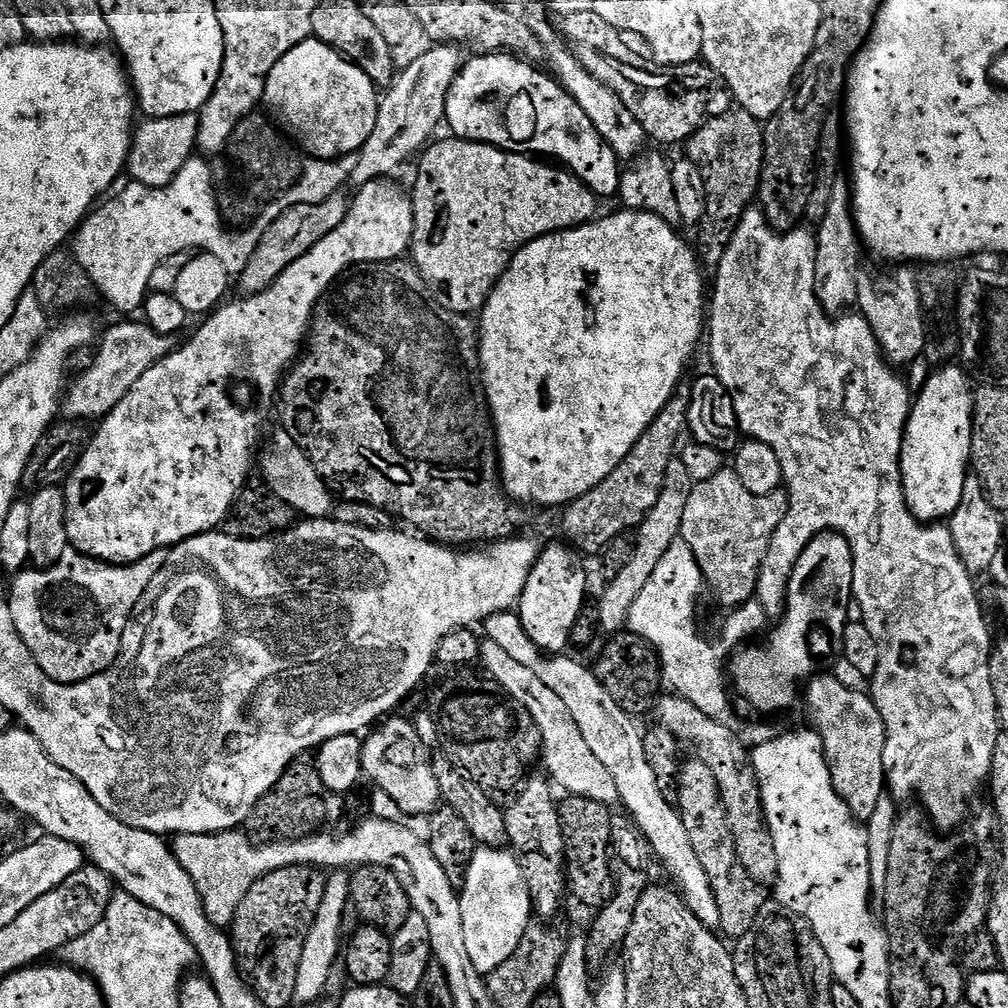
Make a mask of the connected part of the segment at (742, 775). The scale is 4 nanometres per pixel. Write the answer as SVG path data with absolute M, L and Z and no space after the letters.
M664 694L657 699L654 705L655 716L655 723L659 727L670 730L670 734L674 734L685 745L693 744L700 751L697 752L699 759L706 761L710 770L714 770L714 779L718 781L722 802L730 818L730 830L736 839L738 862L746 866L746 874L750 874L750 878L759 884L775 885L778 878L778 854L774 850L774 838L770 838L764 817L760 783L752 765L749 745L744 743L737 729L735 732L735 727L710 718L710 714L702 714L694 702L683 700L675 694Z

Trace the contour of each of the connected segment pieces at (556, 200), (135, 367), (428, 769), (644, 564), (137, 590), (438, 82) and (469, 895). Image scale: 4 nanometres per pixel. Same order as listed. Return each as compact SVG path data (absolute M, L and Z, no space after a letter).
M447 139L429 143L419 157L420 173L416 176L416 185L410 188L414 210L410 260L432 289L436 301L446 306L446 310L476 314L520 249L551 232L564 232L567 228L592 223L598 216L598 197L579 176L573 176L560 166L551 168L548 165L551 163L543 159L506 152L493 144L481 144L479 140Z
M147 323L140 324L116 324L108 333L101 335L98 347L95 349L96 357L92 365L77 378L67 389L62 400L62 412L72 422L99 422L126 398L126 394L162 358L166 358L178 347L176 336L163 336L158 334Z
M400 714L389 715L381 719L367 736L362 750L363 775L367 779L369 776L377 789L394 798L406 816L428 816L441 807L438 778L434 778L432 769L433 753L428 752L419 730L410 721L403 720Z
M673 458L670 466L666 466L666 482L662 482L662 494L658 494L654 510L650 510L639 528L635 529L630 562L626 562L626 566L622 566L622 570L618 570L618 574L607 581L608 585L605 586L600 600L598 599L601 633L615 634L627 625L630 606L634 606L634 601L638 594L642 594L646 582L650 582L666 550L670 550L672 543L680 539L682 514L686 511L686 501L690 498L692 486L690 474L686 474L686 466L679 458Z
M160 548L132 564L109 564L70 550L54 566L29 567L15 573L8 605L16 632L51 680L77 684L108 670L120 657L129 631L128 619L136 603L145 599L147 587L162 569L168 551Z
M436 44L429 52L422 54L418 62L410 62L410 66L397 75L385 91L389 92L385 96L383 93L379 101L374 130L359 150L354 174L348 176L348 184L353 189L361 188L366 182L396 174L392 172L398 171L437 135L436 127L445 119L444 111L452 84L465 63L465 53L457 45Z
M477 847L460 888L460 905L469 957L487 976L514 954L532 923L532 899L519 859L504 848Z

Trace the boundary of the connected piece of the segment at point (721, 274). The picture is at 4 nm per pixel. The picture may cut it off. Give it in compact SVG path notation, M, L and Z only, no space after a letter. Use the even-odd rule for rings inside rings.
M753 206L742 214L739 226L728 243L726 254L722 254L722 262L714 270L716 285L710 288L710 303L706 308L706 348L712 355L711 371L720 379L722 386L734 398L734 414L738 414L740 431L749 440L757 440L770 446L774 454L778 454L778 462L782 462L784 475L783 487L788 493L788 509L786 518L774 530L770 538L770 546L766 550L766 558L760 567L760 577L756 583L754 599L760 603L762 610L766 610L769 618L779 618L784 615L784 598L788 595L788 583L792 577L794 566L806 546L818 534L836 531L845 536L850 542L850 550L854 558L854 574L856 587L854 600L861 604L862 623L874 642L878 642L878 670L870 678L870 695L865 692L847 689L838 682L836 676L825 672L807 681L806 704L813 720L811 723L815 731L823 739L824 755L827 758L831 782L839 796L846 802L848 809L857 820L866 822L874 814L886 788L884 782L888 779L887 791L893 800L903 802L911 796L917 796L919 807L926 813L929 821L940 830L956 830L969 819L968 807L972 799L980 792L980 787L989 783L992 774L992 759L996 753L996 737L1000 734L1000 713L996 711L994 686L990 682L990 666L988 660L992 657L994 636L988 633L988 620L984 617L986 611L978 588L972 585L973 573L966 570L962 558L958 558L958 550L954 550L954 538L950 530L940 522L921 522L914 513L908 511L904 502L904 485L900 483L900 455L904 431L908 425L908 416L912 412L914 403L913 393L908 393L908 384L899 376L897 369L889 364L880 351L880 344L876 341L874 330L870 322L866 322L863 314L840 314L833 318L825 312L816 293L814 282L814 266L816 265L816 237L804 226L797 226L790 232L775 232L769 226L759 207ZM912 659L912 664L904 664L904 660Z

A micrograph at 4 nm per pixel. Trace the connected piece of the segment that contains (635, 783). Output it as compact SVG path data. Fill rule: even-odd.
M515 611L499 612L483 621L483 635L487 639L498 642L510 658L516 659L521 666L534 670L558 698L562 698L566 710L570 710L570 718L578 722L578 730L582 730L582 738L586 738L591 752L598 757L598 762L610 770L610 778L618 786L619 803L624 804L623 811L635 821L647 847L653 855L660 858L669 874L676 880L676 885L684 897L687 908L704 926L717 931L720 927L718 902L714 898L710 880L706 870L699 861L694 846L690 846L690 837L686 835L686 826L682 826L682 818L674 807L673 801L662 798L658 790L658 778L654 778L654 770L650 770L650 762L646 762L646 750L642 750L642 728L637 721L623 712L610 698L595 671L584 664L579 664L569 654L545 654L534 642L530 642L530 634L522 626L519 615Z

